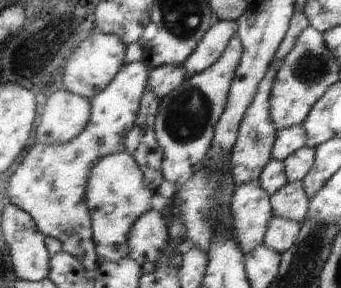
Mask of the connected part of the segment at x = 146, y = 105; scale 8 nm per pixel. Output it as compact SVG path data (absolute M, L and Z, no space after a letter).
M147 83L135 125L131 127L125 140L126 152L137 161L144 181L151 191L156 191L164 179L161 171L164 153L154 131L156 113L161 100L162 98L157 97Z

